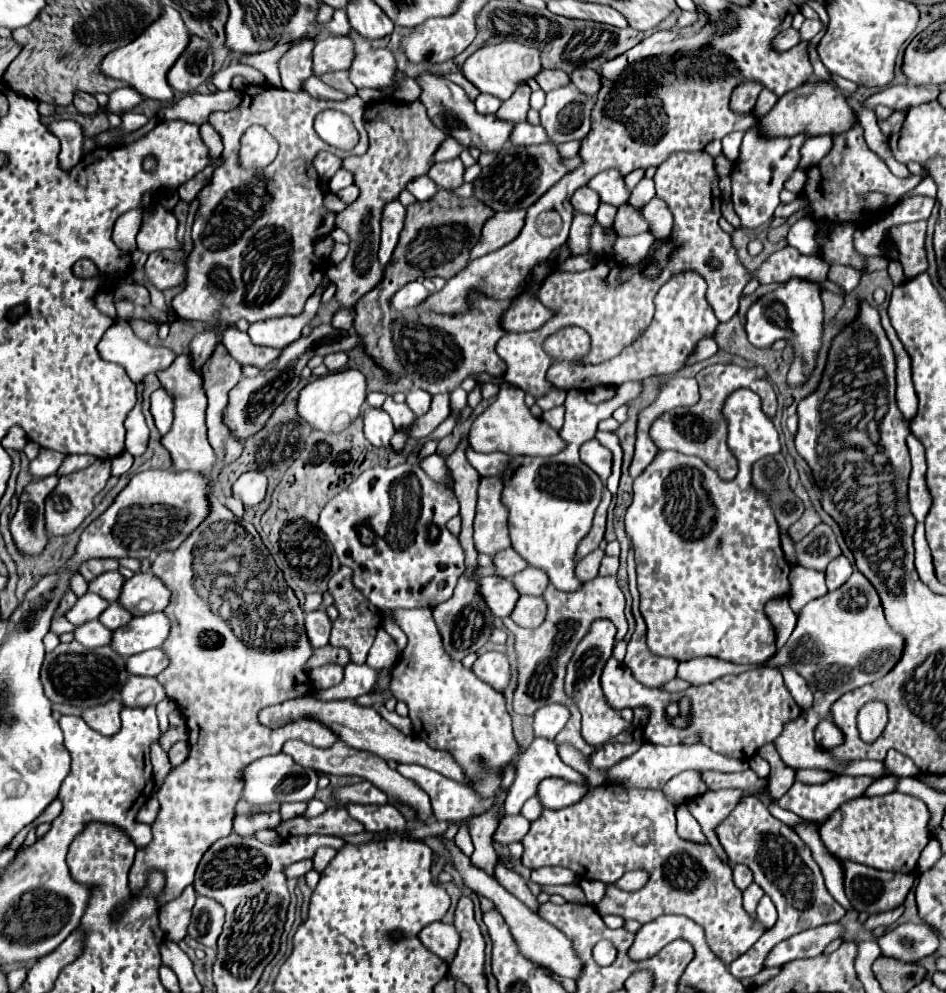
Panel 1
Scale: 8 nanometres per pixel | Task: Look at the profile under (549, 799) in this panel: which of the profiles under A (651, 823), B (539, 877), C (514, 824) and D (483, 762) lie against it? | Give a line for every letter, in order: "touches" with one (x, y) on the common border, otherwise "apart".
A: touches (568, 805)
B: apart
C: apart
D: apart

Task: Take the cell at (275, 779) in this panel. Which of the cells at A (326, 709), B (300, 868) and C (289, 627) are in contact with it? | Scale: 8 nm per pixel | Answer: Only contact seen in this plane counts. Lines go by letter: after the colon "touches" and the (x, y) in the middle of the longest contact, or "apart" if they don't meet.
A: apart
B: apart
C: touches (249, 764)

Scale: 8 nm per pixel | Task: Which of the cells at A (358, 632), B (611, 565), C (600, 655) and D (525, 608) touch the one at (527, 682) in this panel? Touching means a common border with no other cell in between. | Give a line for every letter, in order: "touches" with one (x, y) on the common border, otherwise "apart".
A: apart
B: touches (607, 575)
C: touches (566, 671)
D: touches (536, 627)

